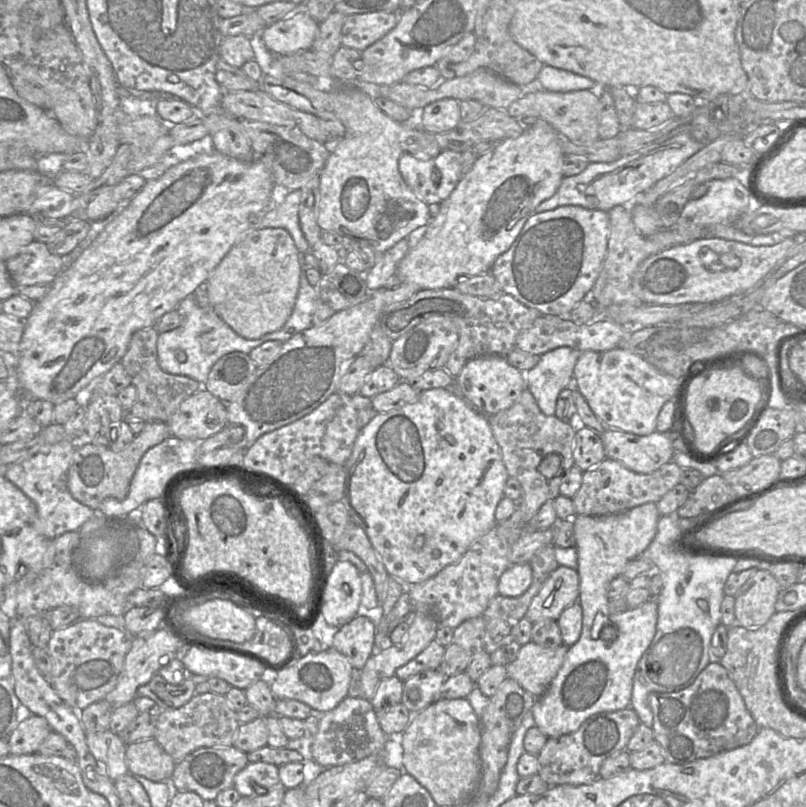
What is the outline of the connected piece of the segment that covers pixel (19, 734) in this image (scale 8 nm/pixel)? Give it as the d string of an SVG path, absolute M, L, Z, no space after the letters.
M32 715L18 723L8 736L9 753L23 755L37 753L43 740L52 732L47 720L38 715Z

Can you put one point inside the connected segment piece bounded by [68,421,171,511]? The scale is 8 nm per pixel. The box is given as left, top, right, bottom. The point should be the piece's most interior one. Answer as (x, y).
(96, 473)

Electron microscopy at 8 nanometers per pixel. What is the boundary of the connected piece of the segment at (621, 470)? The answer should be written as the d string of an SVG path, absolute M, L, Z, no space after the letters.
M605 458L583 472L582 484L572 498L576 515L601 516L621 513L649 502L657 503L669 490L680 483L682 467L670 461L649 474L639 474L620 462Z

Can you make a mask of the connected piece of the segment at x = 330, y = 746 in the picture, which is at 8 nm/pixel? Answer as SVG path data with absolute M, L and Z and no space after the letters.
M348 695L332 710L319 714L318 731L312 738L312 758L324 768L356 762L380 755L386 737L370 700Z

